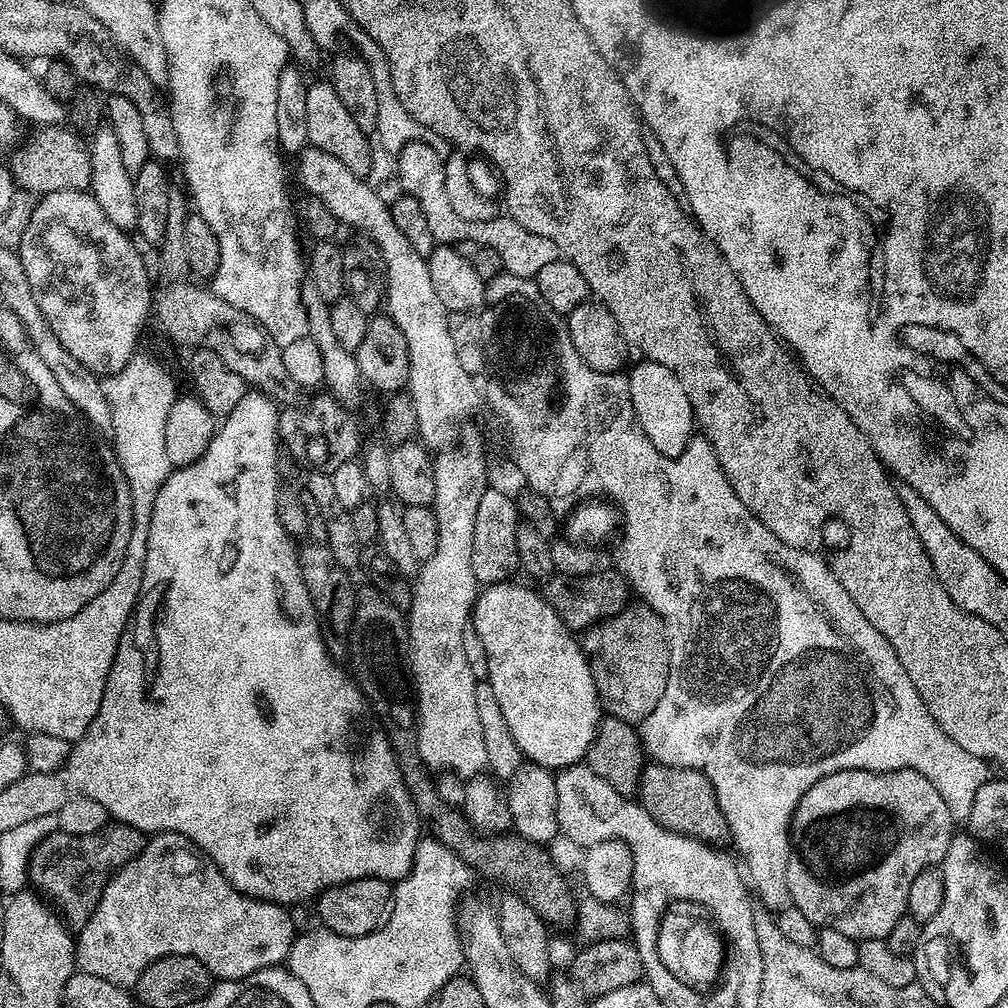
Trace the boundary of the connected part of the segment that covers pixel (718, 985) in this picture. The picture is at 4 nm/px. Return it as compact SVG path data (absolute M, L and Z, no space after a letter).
M698 908L698 918L694 920L694 926L690 928L690 932L682 932L682 934L668 932L668 924L658 926L656 920L654 948L660 964L670 970L670 976L678 978L684 988L690 988L700 998L710 998L724 988L724 978L730 960L730 940L728 940L728 930L722 928L718 916L712 916L708 912L702 912L702 908Z

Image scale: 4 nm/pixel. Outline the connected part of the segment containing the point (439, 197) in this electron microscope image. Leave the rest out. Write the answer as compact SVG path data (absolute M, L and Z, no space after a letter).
M415 140L406 145L396 156L396 176L405 193L418 198L418 206L426 213L426 222L430 225L430 234L434 234L437 242L444 246L455 246L461 240L473 240L479 244L490 246L490 250L498 250L498 258L502 258L504 271L518 278L533 279L550 262L561 259L561 254L550 242L550 238L542 238L542 234L530 234L526 226L522 226L511 216L501 214L486 222L466 222L466 218L454 214L454 206L450 206L450 198L446 194L446 178L444 177L445 157L439 156L424 140Z

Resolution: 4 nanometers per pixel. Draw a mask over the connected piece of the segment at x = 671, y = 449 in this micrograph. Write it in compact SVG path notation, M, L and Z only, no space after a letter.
M647 358L641 361L641 364L633 363L632 372L627 373L630 402L634 406L634 414L641 430L646 434L646 438L650 438L650 446L654 446L660 456L672 460L684 453L694 435L690 398L686 398L682 382L678 382L678 378L670 369Z

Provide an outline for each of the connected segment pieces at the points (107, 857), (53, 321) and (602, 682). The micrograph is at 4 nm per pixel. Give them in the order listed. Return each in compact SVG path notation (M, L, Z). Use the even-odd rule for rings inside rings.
M109 822L104 825L102 830L81 836L57 830L51 836L46 837L33 851L29 860L27 879L37 893L46 897L47 903L59 913L64 924L78 930L88 921L90 914L94 914L94 910L102 898L102 890L106 890L108 881L115 876L119 868L129 864L142 851L145 843L145 833L140 832L134 826L119 822Z
M62 190L61 192L45 192L37 199L34 214L30 214L30 222L20 239L18 255L22 262L22 270L26 270L26 278L30 281L30 290L38 302L38 310L42 310L50 330L54 330L54 334L58 334L58 342L62 342L62 346L66 346L66 350L70 350L70 354L74 354L74 358L78 358L78 362L82 362L82 366L86 366L100 378L122 370L122 366L126 366L128 359L136 355L138 351L136 343L139 342L140 335L144 332L144 323L147 322L148 316L150 320L150 313L154 308L154 284L148 281L148 268L144 265L139 250L132 245L132 238L129 233L114 226L114 222L110 222L110 218L106 218L106 214L102 214L102 206L98 206L91 191Z
M643 602L629 603L618 614L606 618L600 624L593 624L583 633L582 647L596 683L596 694L600 698L603 711L633 726L643 724L650 710L654 710L654 706L662 702L662 694L666 691L666 682L670 678L668 632L664 628L664 619Z

